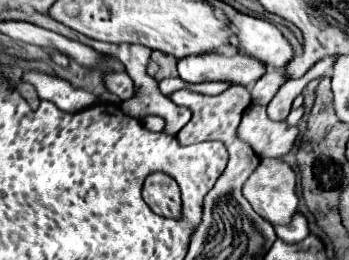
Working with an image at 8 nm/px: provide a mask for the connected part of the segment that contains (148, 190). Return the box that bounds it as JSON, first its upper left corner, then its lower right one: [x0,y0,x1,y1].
[142,172,181,218]

